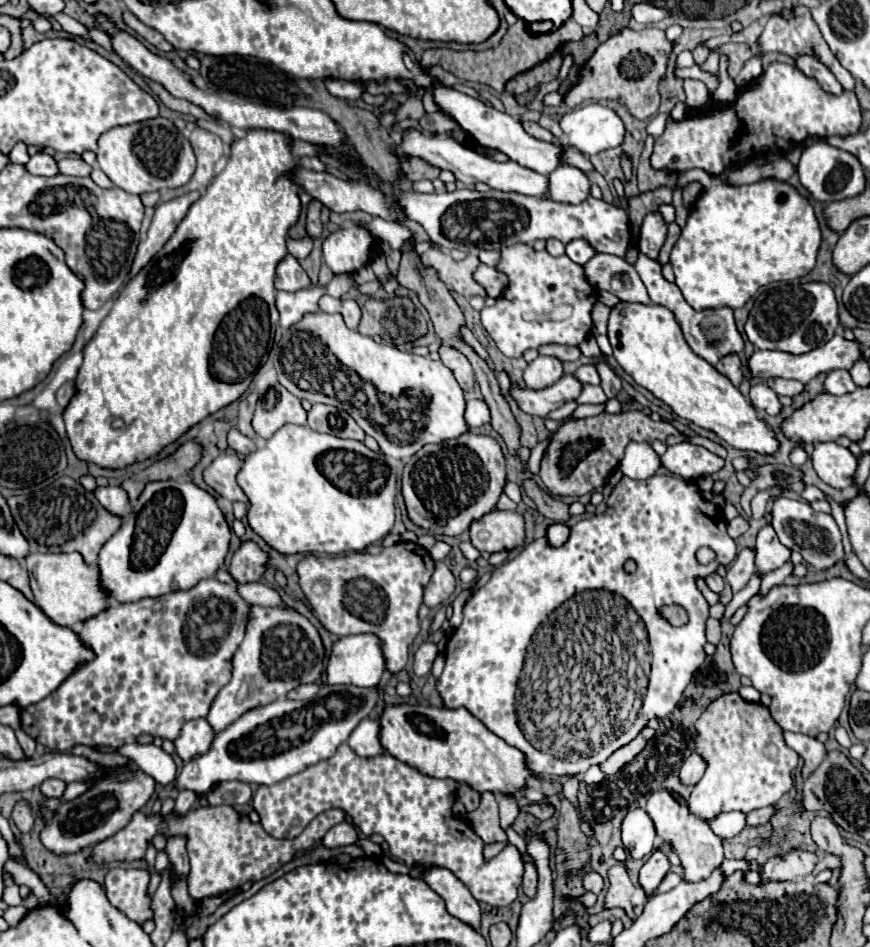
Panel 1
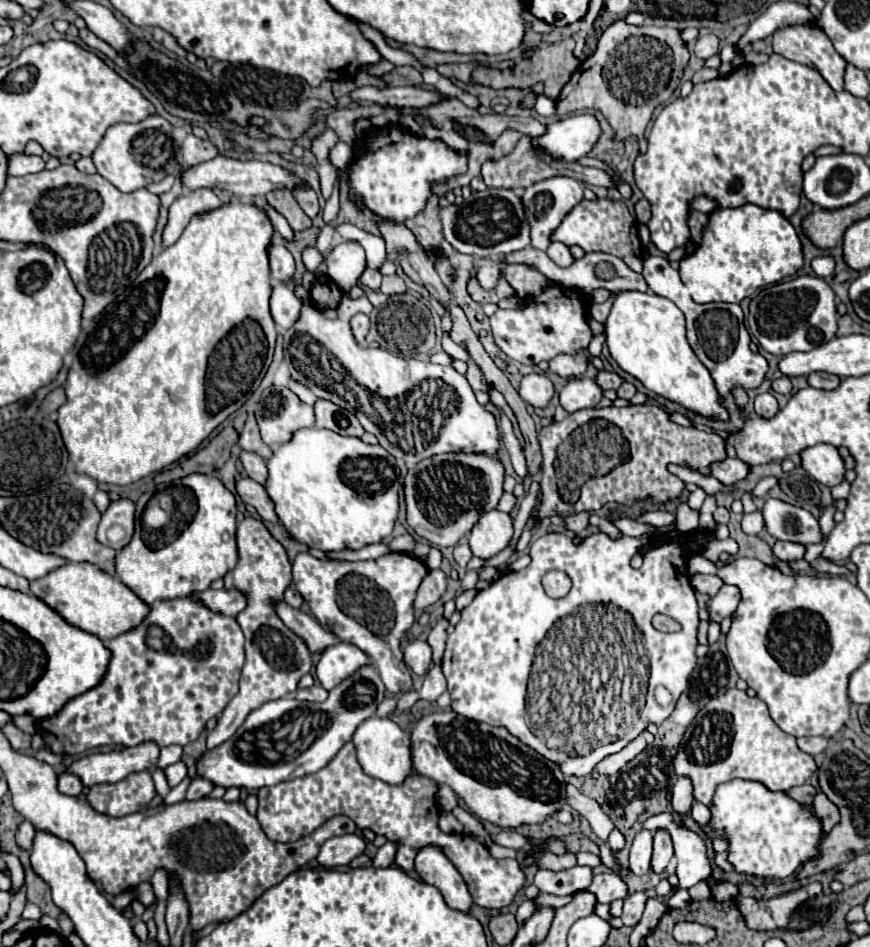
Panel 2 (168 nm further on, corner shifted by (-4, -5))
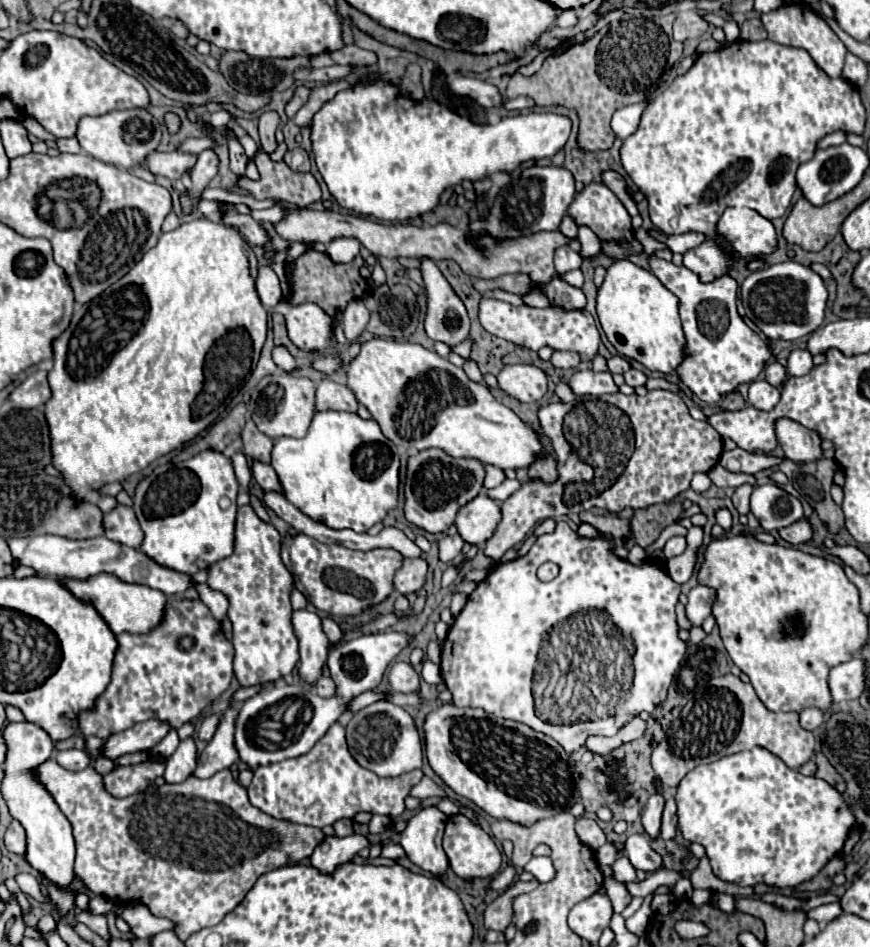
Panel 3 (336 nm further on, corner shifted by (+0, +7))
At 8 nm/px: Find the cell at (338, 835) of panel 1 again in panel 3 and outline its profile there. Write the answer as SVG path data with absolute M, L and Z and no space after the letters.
M332 835L332 837L326 837L326 841L322 841L322 845L318 845L318 849L310 857L310 863L320 873L330 875L338 865L350 863L360 849L371 845L370 841L362 835L350 835L344 839L338 839Z

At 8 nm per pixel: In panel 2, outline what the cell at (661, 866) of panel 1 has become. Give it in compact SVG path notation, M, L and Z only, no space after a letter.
M654 833L654 855L652 855L652 871L654 873L662 873L670 859L672 859L674 851L670 845L670 835L668 833Z

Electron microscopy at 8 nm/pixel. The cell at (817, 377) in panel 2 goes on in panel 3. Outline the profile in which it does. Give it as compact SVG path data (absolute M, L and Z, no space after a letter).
M794 349L788 357L788 365L786 365L790 375L806 375L812 369L812 355L808 349Z

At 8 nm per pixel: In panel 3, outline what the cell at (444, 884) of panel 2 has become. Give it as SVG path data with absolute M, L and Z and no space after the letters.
M430 805L420 807L400 833L400 845L408 859L432 875L444 875L448 869L448 857L442 849L442 833L446 815Z

